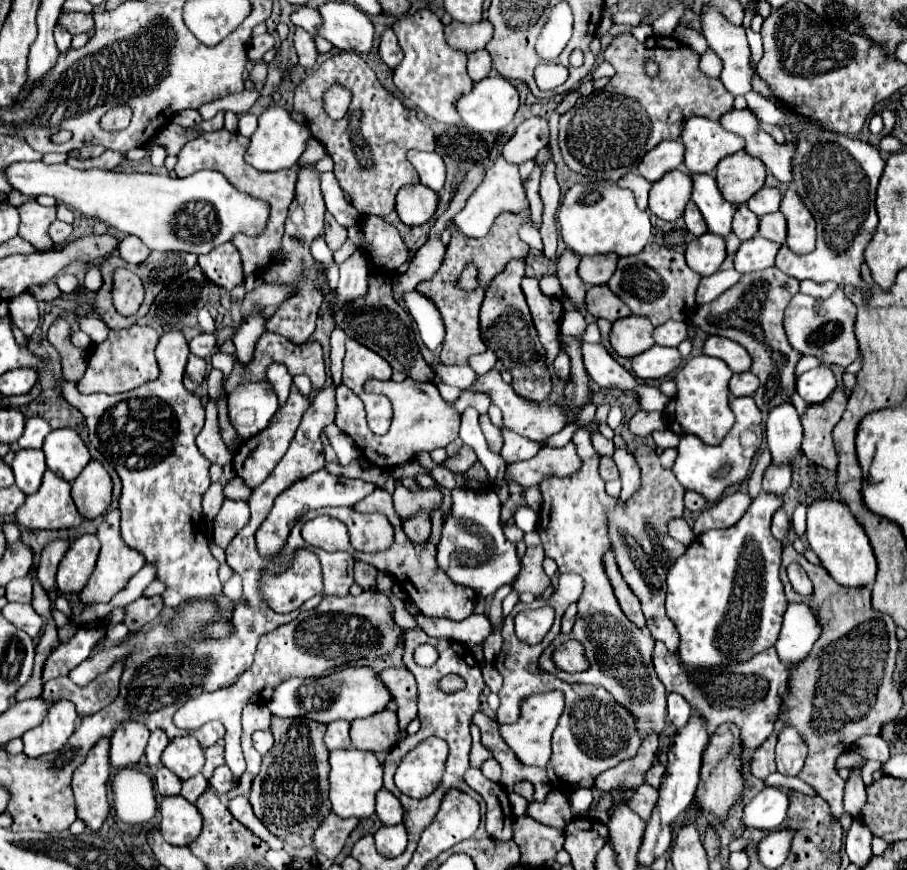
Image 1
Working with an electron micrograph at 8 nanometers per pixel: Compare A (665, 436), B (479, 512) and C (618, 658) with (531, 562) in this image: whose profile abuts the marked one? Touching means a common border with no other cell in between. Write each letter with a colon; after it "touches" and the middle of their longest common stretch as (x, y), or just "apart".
A: apart
B: touches (519, 572)
C: touches (541, 543)

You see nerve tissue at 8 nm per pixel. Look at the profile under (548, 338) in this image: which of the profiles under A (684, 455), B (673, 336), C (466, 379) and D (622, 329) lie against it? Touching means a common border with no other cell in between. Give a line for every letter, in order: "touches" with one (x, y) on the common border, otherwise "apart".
A: apart
B: apart
C: apart
D: apart

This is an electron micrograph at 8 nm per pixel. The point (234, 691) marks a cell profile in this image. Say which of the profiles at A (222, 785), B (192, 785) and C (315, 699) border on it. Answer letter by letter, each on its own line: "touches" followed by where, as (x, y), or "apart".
A: touches (231, 773)
B: apart
C: touches (301, 676)

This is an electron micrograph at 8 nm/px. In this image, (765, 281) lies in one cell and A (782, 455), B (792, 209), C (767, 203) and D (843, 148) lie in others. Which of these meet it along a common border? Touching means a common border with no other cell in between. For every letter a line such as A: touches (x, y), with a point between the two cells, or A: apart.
A: touches (778, 405)
B: apart
C: apart
D: touches (786, 273)

